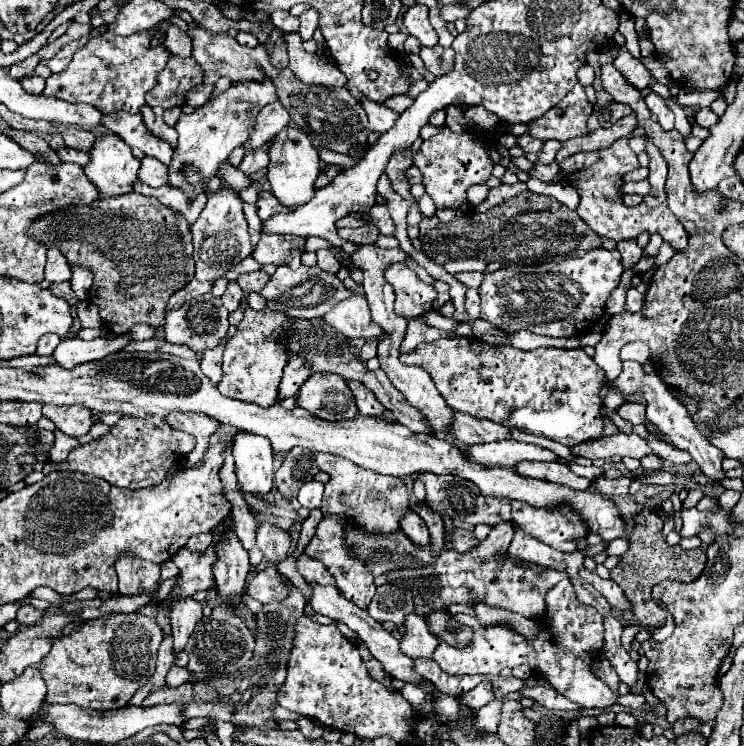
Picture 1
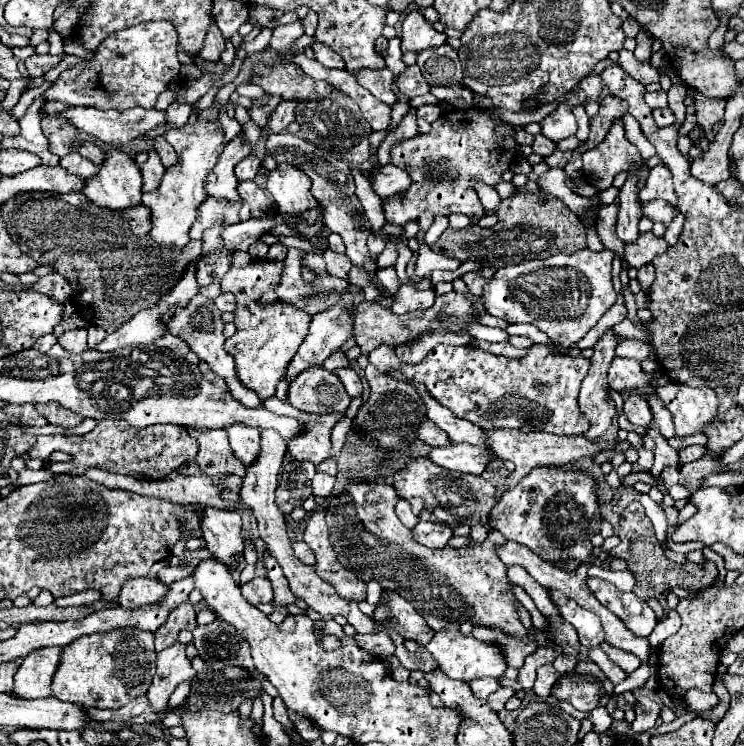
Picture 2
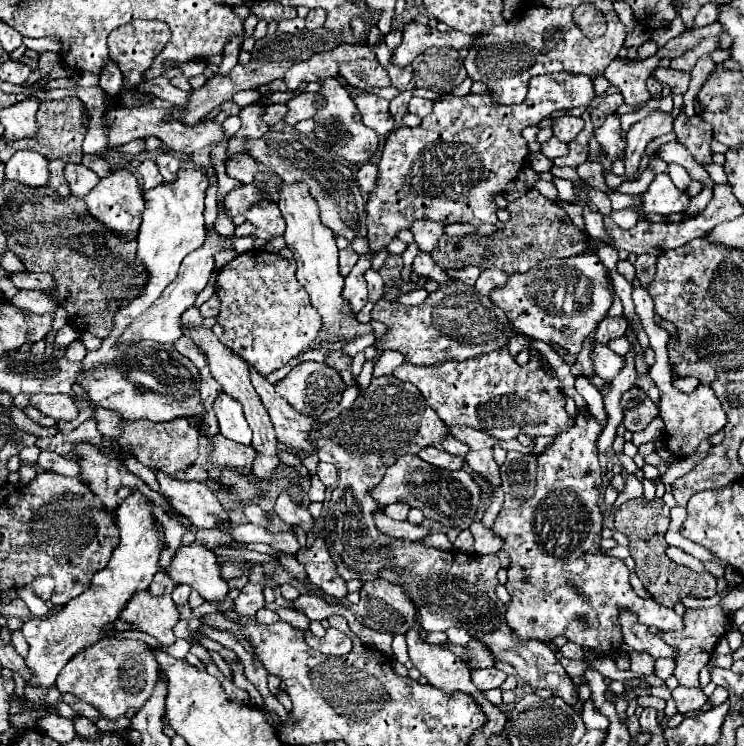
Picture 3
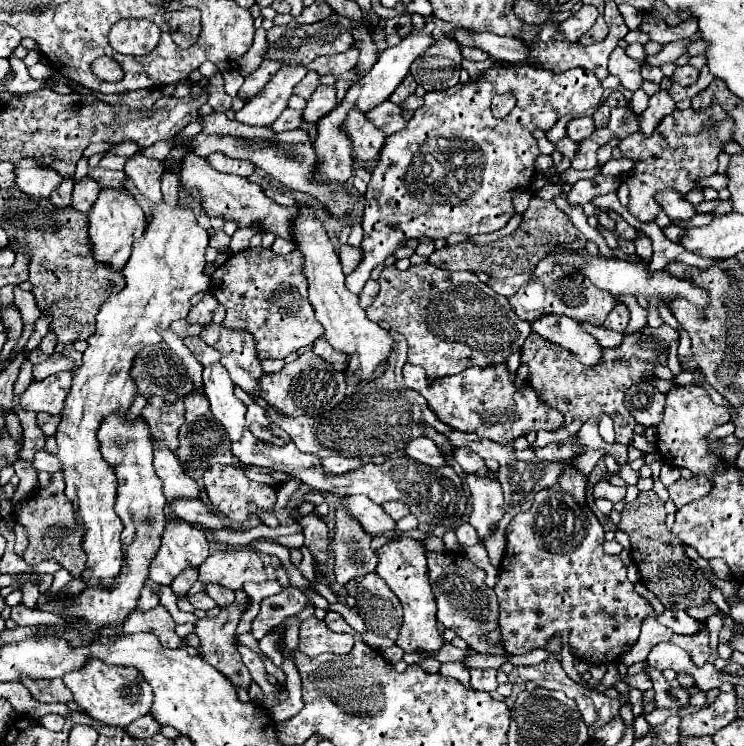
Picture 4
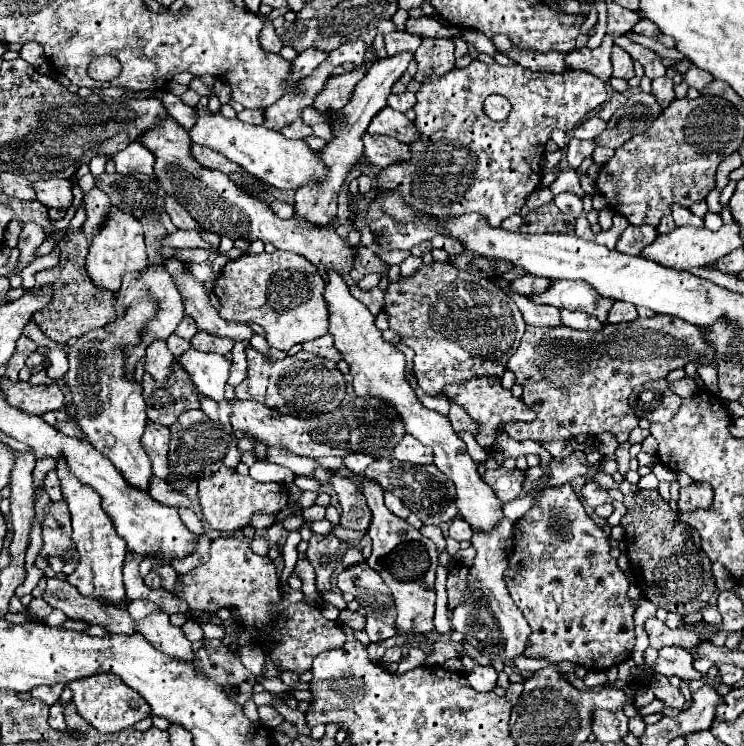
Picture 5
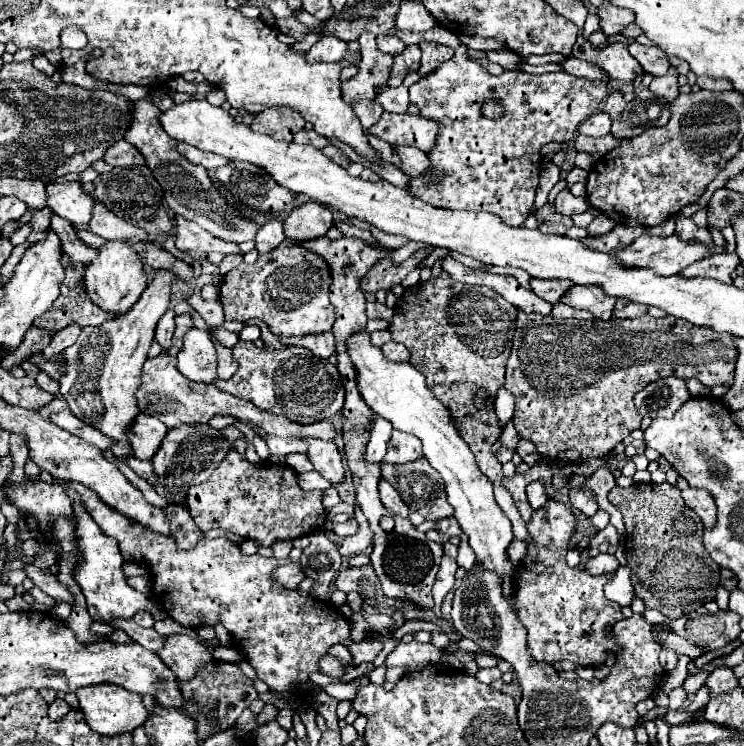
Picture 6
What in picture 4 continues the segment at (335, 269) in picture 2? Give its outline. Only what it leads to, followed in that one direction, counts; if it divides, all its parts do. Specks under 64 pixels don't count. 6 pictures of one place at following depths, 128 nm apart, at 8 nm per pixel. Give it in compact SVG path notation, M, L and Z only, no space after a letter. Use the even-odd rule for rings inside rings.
M350 244L340 246L340 264L344 274L350 274L356 268L356 264L360 264L360 248L352 248Z

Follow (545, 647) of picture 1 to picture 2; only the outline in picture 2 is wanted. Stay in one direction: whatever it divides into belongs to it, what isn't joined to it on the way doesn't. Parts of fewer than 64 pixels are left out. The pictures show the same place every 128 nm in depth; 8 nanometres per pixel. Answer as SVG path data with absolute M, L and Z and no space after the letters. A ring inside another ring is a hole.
M552 590L550 598L556 604L556 608L560 608L560 616L576 628L582 646L592 648L604 642L604 630L602 630L600 618L596 618L590 610L578 606L574 600L564 596L560 590ZM450 624L434 634L434 638L426 644L426 650L436 658L440 670L454 678L454 680L474 680L474 678L484 678L484 676L502 676L506 670L506 660L502 654L502 648L498 644L488 644L476 640L472 634L464 636L458 628L458 624ZM566 672L552 686L552 696L564 702L570 702L576 710L590 712L600 704L602 698L602 680L588 682L576 672Z

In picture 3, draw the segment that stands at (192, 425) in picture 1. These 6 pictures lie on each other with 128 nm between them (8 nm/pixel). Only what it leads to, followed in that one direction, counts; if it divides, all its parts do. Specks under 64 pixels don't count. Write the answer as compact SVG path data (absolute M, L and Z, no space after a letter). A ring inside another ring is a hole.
M222 434L208 436L212 442L212 450L208 452L208 462L218 468L250 468L252 464L252 446L236 444Z

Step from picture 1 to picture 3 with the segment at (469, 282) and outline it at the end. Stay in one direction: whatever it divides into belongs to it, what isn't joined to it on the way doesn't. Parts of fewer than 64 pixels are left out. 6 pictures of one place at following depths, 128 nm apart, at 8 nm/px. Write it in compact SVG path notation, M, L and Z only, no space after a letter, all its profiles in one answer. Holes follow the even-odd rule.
M488 268L488 270L482 270L482 274L480 274L480 278L476 280L474 288L476 288L480 294L488 296L488 294L492 292L492 288L498 288L500 284L504 284L504 280L506 280L506 274L504 274L502 270L498 270L498 268Z

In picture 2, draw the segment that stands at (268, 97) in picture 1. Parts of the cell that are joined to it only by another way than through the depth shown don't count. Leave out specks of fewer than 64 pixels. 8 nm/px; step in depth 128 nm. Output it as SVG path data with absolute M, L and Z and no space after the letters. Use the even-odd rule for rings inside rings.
M272 96L264 106L260 106L260 98L256 98L256 100L252 100L252 106L248 108L248 116L252 118L254 124L258 124L260 128L264 128L266 120L268 120L268 116L270 116L270 112L272 112L272 108L276 108L276 104L278 104L280 100L282 100L280 96ZM206 120L206 122L196 122L196 124L184 124L180 128L172 128L166 134L166 140L174 146L178 154L178 162L170 166L162 178L162 184L158 190L148 192L142 196L142 202L152 210L152 230L150 236L156 244L162 246L172 246L176 250L184 248L190 238L188 230L198 218L198 208L206 200L204 198L204 184L208 172L216 166L218 156L222 146L226 146L224 140L224 130L220 120Z

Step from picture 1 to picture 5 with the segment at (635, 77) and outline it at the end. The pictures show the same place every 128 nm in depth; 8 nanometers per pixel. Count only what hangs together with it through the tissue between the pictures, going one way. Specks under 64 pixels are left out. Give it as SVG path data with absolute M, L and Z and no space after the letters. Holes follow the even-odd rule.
M690 66L690 70L684 74L684 82L686 82L690 88L696 88L696 90L708 86L708 82L710 82L712 78L714 78L712 74L708 74L708 72L704 72L704 70L696 68L696 66Z

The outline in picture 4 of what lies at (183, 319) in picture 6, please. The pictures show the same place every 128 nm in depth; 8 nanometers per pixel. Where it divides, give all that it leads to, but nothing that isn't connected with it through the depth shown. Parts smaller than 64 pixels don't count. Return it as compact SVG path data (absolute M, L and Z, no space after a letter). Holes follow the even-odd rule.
M204 292L204 298L192 308L190 312L190 320L192 322L200 322L200 324L208 324L212 320L212 314L216 310L218 302L210 292Z

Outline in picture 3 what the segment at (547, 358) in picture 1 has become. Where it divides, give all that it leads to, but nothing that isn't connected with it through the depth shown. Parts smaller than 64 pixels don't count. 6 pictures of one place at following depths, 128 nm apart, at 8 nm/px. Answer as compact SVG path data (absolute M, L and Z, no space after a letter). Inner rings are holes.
M506 348L488 352L472 360L448 360L434 366L402 364L392 376L402 382L412 382L428 406L448 424L470 424L484 432L492 432L496 440L512 440L518 434L556 436L574 426L574 418L566 412L564 386L554 372L546 374L540 356L532 356L528 364L520 366Z

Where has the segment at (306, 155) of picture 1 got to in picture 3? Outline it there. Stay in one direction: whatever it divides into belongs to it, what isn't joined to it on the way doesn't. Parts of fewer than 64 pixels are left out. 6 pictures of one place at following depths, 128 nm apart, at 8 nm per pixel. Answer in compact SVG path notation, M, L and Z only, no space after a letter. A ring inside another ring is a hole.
M282 182L278 190L278 208L282 210L282 216L286 220L284 240L298 264L296 278L310 294L312 306L320 312L328 332L336 332L336 336L344 336L344 340L354 340L354 336L358 334L372 332L370 324L360 324L356 316L348 316L348 304L344 304L342 298L344 278L338 272L338 248L334 242L334 234L320 222L320 212L316 208L316 200L312 200L308 192L308 186Z

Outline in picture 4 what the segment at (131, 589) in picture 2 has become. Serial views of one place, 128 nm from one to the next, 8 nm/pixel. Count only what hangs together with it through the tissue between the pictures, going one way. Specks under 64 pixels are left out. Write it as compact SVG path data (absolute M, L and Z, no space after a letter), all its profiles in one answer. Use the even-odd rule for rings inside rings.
M158 604L152 610L138 610L138 608L132 610L124 620L124 634L136 634L136 632L156 634L164 648L178 648L182 646L182 638L176 636L174 626L176 624L170 612L162 604Z

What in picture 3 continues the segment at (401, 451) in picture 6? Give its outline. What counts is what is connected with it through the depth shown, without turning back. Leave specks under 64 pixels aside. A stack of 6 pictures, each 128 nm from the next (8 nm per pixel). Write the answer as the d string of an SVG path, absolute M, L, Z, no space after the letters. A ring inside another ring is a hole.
M426 446L424 450L418 452L418 456L420 456L422 460L426 460L428 464L438 466L438 468L446 468L446 470L460 470L460 468L464 468L464 464L466 464L462 456L448 454L446 450L436 448L436 446Z

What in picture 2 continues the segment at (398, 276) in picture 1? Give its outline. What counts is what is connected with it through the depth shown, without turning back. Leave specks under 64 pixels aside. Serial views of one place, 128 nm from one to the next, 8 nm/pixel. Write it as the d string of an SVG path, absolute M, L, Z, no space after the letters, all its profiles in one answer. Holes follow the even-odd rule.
M400 280L400 288L394 294L394 302L390 306L390 310L394 314L406 314L412 310L426 310L434 304L436 292L434 290L416 290L410 284L406 284L404 280Z

